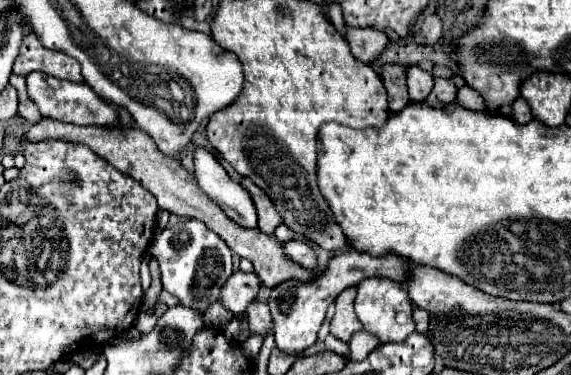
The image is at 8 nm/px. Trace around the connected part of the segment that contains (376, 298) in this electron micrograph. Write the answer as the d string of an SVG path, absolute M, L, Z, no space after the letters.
M368 278L358 284L358 294L354 300L354 312L358 322L366 332L378 338L380 344L402 342L410 332L414 332L412 322L412 302L404 292L400 282L392 282L388 278Z

